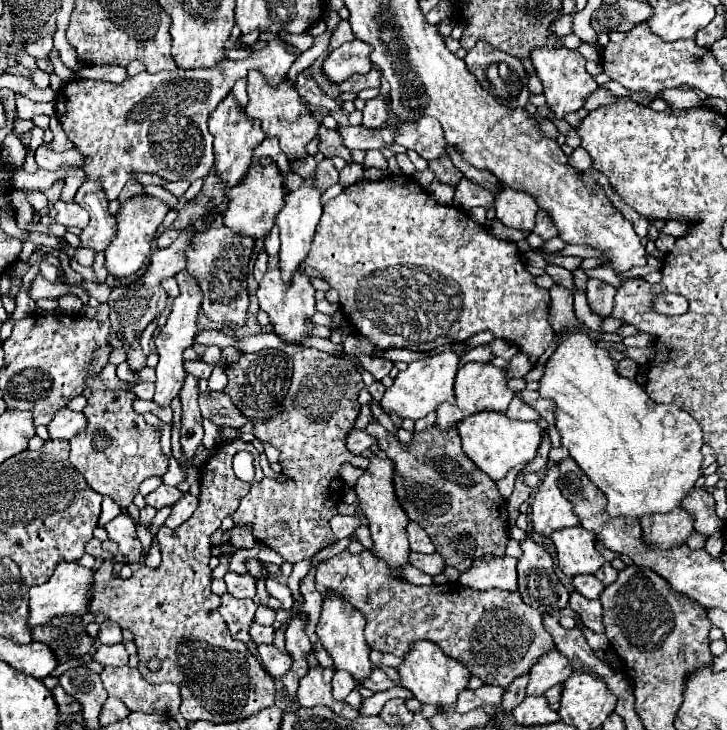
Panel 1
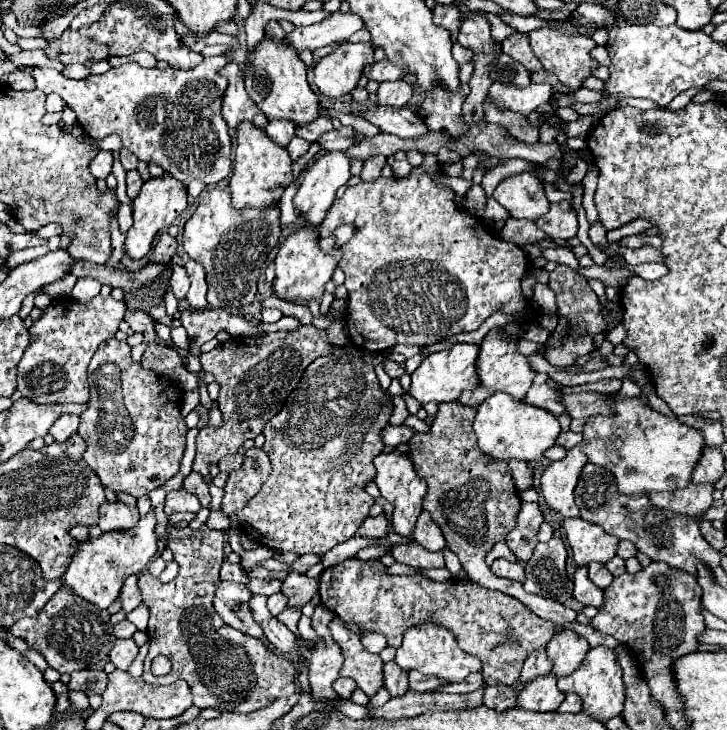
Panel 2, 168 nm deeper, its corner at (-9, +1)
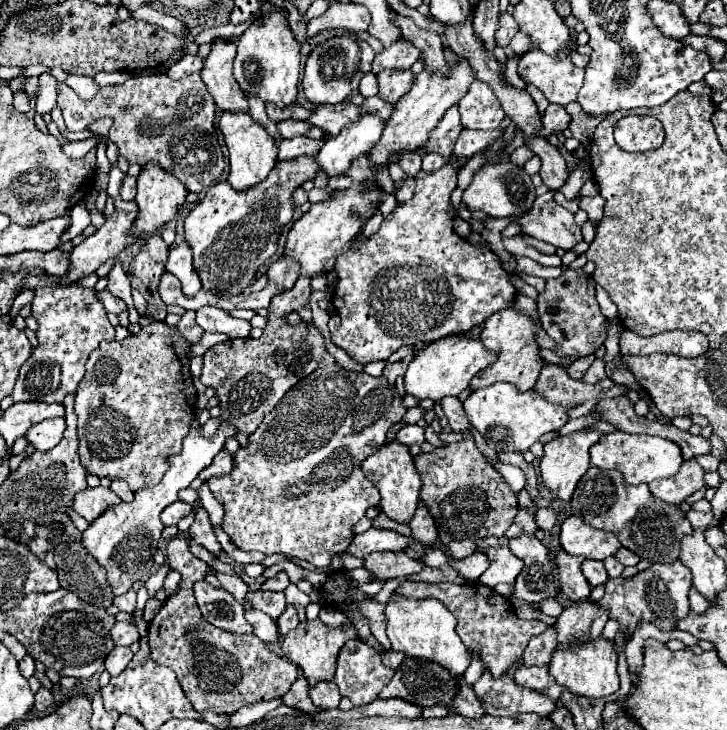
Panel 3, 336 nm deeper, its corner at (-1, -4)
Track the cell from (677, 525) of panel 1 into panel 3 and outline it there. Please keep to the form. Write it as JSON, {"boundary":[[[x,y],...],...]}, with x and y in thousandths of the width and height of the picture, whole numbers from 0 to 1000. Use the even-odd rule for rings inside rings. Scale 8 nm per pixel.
{"boundary":[[[952,627],[952,630],[941,630],[935,644],[927,652],[913,655],[913,658],[900,658],[891,666],[902,682],[919,690],[935,693],[949,677],[968,668],[966,652],[968,652],[966,638],[957,633],[957,627]]]}

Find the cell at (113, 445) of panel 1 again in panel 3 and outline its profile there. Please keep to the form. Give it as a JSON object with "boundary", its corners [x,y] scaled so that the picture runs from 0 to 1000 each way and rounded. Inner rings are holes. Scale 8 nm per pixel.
{"boundary":[[[209,441],[204,447],[198,447],[190,458],[182,458],[176,463],[171,463],[168,468],[138,468],[135,479],[129,479],[121,490],[118,499],[118,512],[105,534],[105,570],[107,570],[107,600],[110,600],[110,630],[113,638],[124,647],[132,649],[135,655],[168,655],[171,660],[179,663],[182,671],[190,671],[193,666],[201,666],[204,660],[215,660],[215,655],[220,655],[220,649],[226,649],[226,638],[228,638],[228,627],[231,622],[248,622],[250,616],[250,603],[261,589],[267,564],[270,564],[270,532],[264,526],[264,512],[261,512],[261,477],[264,468],[259,468],[253,460],[248,460],[242,447],[231,447],[228,441]]]}

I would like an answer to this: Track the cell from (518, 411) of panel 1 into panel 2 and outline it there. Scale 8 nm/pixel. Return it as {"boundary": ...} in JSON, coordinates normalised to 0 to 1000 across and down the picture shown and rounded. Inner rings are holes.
{"boundary":[[[751,525],[748,527],[732,527],[721,552],[743,558],[743,560],[754,560],[754,566],[762,566],[765,571],[770,571],[776,566],[776,555],[770,555],[770,549],[765,549],[768,541],[770,541],[770,536],[757,533]]]}

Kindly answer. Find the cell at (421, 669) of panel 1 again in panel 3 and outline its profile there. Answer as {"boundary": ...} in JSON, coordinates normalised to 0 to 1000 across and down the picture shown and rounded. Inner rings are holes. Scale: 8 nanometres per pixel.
{"boundary":[[[536,816],[531,827],[534,847],[534,874],[539,879],[539,890],[558,893],[569,901],[605,907],[611,915],[622,918],[622,923],[633,926],[646,912],[646,896],[627,868],[627,847],[622,838],[611,833],[611,827],[600,819],[550,819]]]}

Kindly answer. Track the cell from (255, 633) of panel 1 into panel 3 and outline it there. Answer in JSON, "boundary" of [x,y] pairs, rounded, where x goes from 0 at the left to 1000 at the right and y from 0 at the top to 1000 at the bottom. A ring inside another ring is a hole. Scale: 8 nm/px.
{"boundary":[[[297,784],[297,792],[303,795],[303,800],[305,800],[305,805],[308,808],[314,808],[338,836],[341,833],[347,833],[341,825],[338,825],[338,814],[341,814],[341,803],[336,800],[336,795],[333,792],[325,792],[325,789],[316,789],[316,786],[303,786],[303,784]]]}

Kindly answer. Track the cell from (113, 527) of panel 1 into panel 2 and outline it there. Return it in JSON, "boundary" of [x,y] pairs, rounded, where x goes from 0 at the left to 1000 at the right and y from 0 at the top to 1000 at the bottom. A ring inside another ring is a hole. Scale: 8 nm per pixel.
{"boundary":[[[143,689],[140,692],[140,727],[182,727],[193,714],[190,697],[176,695],[171,689]]]}

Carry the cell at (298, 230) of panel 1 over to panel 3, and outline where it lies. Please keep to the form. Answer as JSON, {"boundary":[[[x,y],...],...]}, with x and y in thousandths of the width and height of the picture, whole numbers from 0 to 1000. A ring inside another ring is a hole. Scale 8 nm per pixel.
{"boundary":[[[523,132],[501,134],[501,140],[498,140],[498,145],[495,145],[495,162],[492,162],[490,167],[473,173],[473,178],[470,178],[465,186],[451,189],[451,192],[446,195],[446,200],[440,203],[437,214],[435,214],[440,230],[451,238],[451,244],[459,244],[459,241],[473,238],[473,236],[481,230],[481,222],[484,222],[487,216],[492,216],[492,214],[498,214],[501,208],[506,208],[506,203],[514,200],[514,197],[523,192],[523,186],[525,186],[525,181],[528,181],[528,173],[531,173],[531,167],[534,167],[534,162],[539,159],[539,153],[542,153],[542,142],[539,142],[539,140],[531,140],[531,137],[525,137]]]}

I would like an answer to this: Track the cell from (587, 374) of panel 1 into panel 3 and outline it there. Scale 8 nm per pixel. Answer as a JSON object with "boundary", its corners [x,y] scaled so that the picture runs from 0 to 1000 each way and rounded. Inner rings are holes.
{"boundary":[[[842,592],[828,597],[828,603],[812,614],[812,636],[831,644],[853,644],[864,663],[886,663],[886,660],[891,663],[897,658],[908,658],[930,649],[938,636],[938,619],[933,608],[913,603],[908,597]]]}

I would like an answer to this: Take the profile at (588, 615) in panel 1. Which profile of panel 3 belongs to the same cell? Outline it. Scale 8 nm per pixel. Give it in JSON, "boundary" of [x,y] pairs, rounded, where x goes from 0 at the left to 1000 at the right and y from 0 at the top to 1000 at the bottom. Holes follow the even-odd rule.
{"boundary":[[[776,753],[765,756],[765,775],[768,775],[768,797],[773,811],[784,822],[803,822],[812,816],[812,800],[798,781],[801,764],[784,762]]]}

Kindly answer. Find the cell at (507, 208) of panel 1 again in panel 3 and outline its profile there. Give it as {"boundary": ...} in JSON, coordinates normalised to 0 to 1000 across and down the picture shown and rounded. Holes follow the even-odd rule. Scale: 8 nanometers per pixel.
{"boundary":[[[704,222],[691,225],[666,225],[649,244],[646,255],[635,266],[635,277],[646,290],[669,290],[677,299],[693,299],[704,293],[718,293],[732,285],[735,277],[735,252],[718,227]]]}

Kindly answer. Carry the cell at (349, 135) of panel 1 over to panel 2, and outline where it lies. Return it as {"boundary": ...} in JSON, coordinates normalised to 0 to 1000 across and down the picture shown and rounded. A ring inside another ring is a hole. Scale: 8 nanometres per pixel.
{"boundary":[[[468,174],[468,177],[459,177],[454,182],[448,182],[443,190],[440,190],[440,199],[451,207],[473,207],[479,204],[481,199],[487,199],[487,177],[484,174]]]}

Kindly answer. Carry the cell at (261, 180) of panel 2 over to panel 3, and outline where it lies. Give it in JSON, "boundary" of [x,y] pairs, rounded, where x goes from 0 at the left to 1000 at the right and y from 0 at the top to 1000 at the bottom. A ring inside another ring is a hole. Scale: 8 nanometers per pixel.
{"boundary":[[[305,153],[300,162],[300,175],[308,184],[308,195],[311,195],[314,208],[316,208],[314,249],[325,260],[336,260],[341,255],[360,249],[382,222],[382,203],[377,197],[377,189],[366,181],[366,175],[358,173],[355,167],[349,167],[341,153],[327,153],[327,156]]]}

